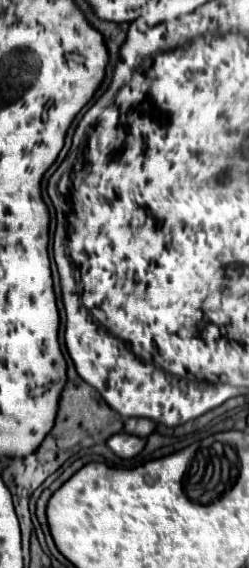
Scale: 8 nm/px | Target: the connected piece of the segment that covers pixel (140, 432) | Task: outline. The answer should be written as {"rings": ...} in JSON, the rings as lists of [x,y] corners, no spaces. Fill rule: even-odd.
{"rings":[[[133,417],[133,419],[125,419],[125,431],[137,437],[149,437],[155,429],[155,423],[149,419],[141,419],[141,417]]]}

